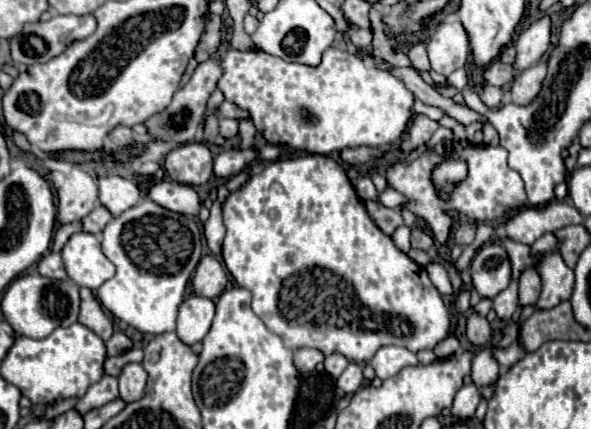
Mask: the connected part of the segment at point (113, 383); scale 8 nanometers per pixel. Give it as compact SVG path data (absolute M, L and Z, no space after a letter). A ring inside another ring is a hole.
M103 376L97 384L93 384L87 394L75 404L75 410L81 410L81 412L89 412L91 408L97 408L97 406L103 406L111 400L117 398L117 378L115 376Z

